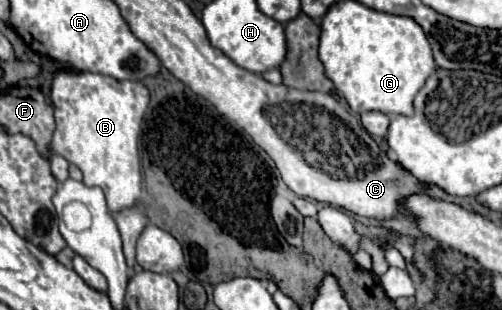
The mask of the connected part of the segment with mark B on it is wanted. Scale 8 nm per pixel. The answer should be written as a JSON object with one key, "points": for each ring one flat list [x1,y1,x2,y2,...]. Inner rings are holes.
{"points":[[59,72,51,84,51,102,57,122,51,138,51,150,65,156,83,172,83,184,103,188,111,212,133,206,141,196,141,162,137,142,143,114,149,106,149,88,139,80,113,80,111,76,95,72]]}

